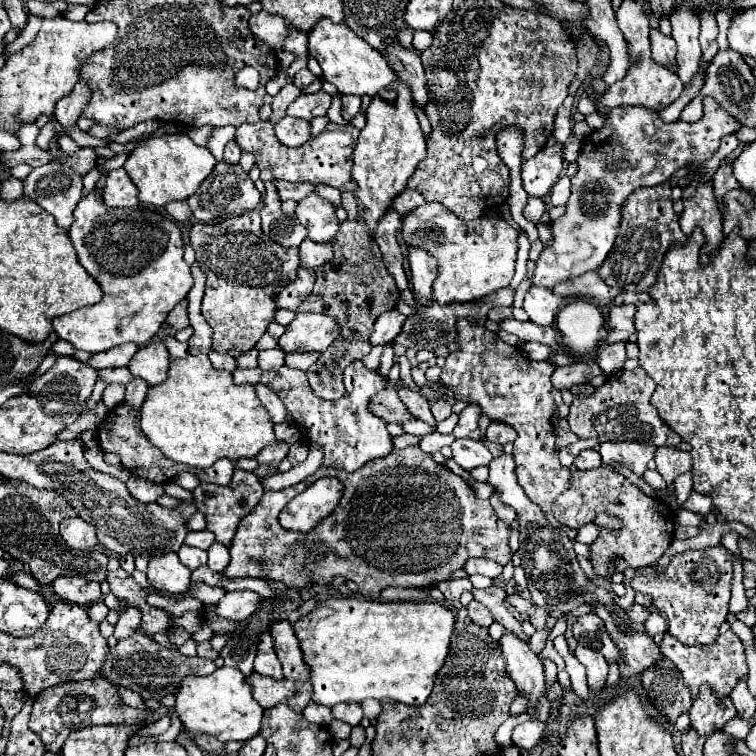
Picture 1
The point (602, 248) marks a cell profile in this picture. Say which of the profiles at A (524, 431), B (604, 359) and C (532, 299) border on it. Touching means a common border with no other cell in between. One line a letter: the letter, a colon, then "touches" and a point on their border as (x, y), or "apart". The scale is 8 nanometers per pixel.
A: apart
B: apart
C: touches (541, 286)

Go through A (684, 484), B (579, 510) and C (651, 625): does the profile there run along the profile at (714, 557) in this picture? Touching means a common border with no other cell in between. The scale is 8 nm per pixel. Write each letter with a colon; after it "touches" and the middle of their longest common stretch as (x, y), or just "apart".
A: apart
B: touches (644, 566)
C: touches (664, 619)

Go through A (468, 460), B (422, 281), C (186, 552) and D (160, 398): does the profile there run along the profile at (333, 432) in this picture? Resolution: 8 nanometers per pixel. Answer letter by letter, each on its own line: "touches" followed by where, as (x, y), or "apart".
A: apart
B: apart
C: apart
D: touches (241, 383)

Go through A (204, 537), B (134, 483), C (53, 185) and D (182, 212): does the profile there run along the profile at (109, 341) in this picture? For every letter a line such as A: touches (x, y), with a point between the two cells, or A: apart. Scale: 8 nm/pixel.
A: apart
B: apart
C: touches (73, 213)
D: touches (170, 217)

